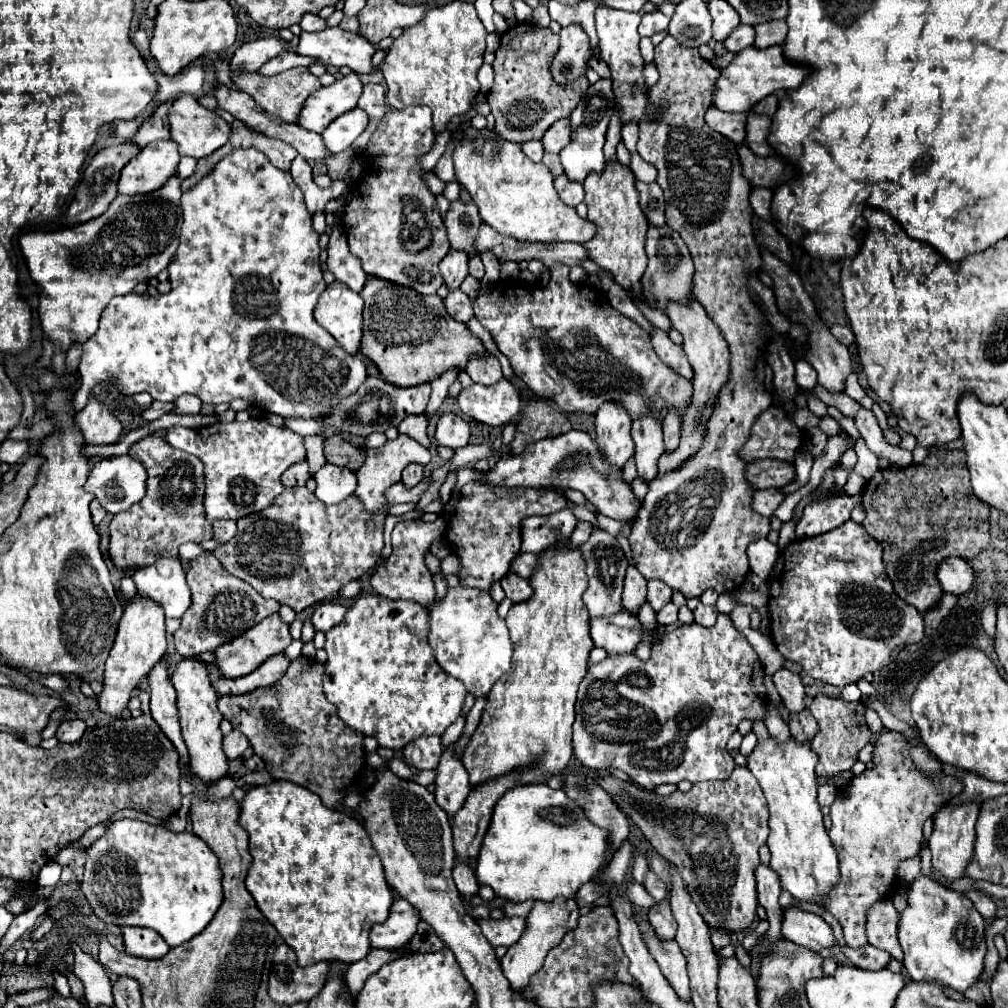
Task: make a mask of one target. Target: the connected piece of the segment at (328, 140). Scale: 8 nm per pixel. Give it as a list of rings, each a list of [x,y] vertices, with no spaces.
[[[359,107],[337,117],[333,123],[327,125],[327,129],[321,133],[325,149],[329,155],[337,155],[351,147],[351,143],[367,129],[369,117]]]

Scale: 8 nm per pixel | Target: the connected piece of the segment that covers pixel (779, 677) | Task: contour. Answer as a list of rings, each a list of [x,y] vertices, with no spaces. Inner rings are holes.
[[[779,669],[773,675],[773,683],[783,699],[783,705],[789,713],[801,713],[807,705],[805,705],[805,691],[803,691],[803,683],[799,675],[793,675],[787,669]]]

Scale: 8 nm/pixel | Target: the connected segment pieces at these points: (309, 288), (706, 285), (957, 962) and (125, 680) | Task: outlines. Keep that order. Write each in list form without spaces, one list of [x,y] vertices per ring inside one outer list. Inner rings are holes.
[[[239,149],[227,155],[221,163],[217,163],[213,175],[207,175],[203,183],[197,183],[197,187],[183,193],[181,209],[183,209],[181,243],[177,249],[177,259],[169,265],[171,291],[167,295],[149,297],[149,299],[137,293],[127,293],[123,297],[113,297],[109,301],[109,305],[103,309],[97,335],[93,335],[89,341],[83,343],[83,357],[79,365],[81,387],[75,393],[75,409],[79,411],[81,407],[85,407],[89,393],[93,391],[95,385],[101,383],[115,385],[117,391],[127,397],[133,397],[137,393],[149,393],[155,401],[163,401],[163,403],[175,403],[183,393],[197,395],[203,403],[213,403],[213,405],[223,401],[233,401],[233,399],[245,399],[251,405],[257,405],[259,409],[281,415],[285,419],[321,417],[329,413],[331,407],[337,405],[343,397],[355,393],[357,387],[367,377],[363,361],[357,355],[349,355],[345,349],[341,349],[339,343],[325,329],[321,329],[321,325],[313,319],[313,307],[317,305],[317,299],[325,289],[325,281],[319,267],[319,235],[311,227],[311,215],[305,209],[303,191],[293,183],[293,177],[273,167],[263,153],[255,149]]]
[[[671,35],[655,47],[655,65],[659,71],[659,81],[651,87],[649,99],[653,99],[655,105],[669,103],[669,107],[661,119],[645,123],[645,127],[639,129],[637,153],[659,171],[657,183],[663,189],[667,201],[667,225],[681,235],[695,263],[691,293],[725,335],[731,349],[731,373],[729,381],[721,387],[719,405],[709,419],[709,425],[705,427],[705,437],[697,453],[693,453],[677,471],[657,475],[657,479],[649,483],[649,493],[637,513],[635,525],[631,527],[629,545],[633,551],[635,567],[645,579],[665,581],[671,589],[679,589],[687,599],[691,599],[701,597],[701,593],[707,589],[715,589],[717,593],[739,589],[749,573],[745,547],[755,539],[765,539],[771,529],[769,519],[753,513],[749,507],[749,499],[755,489],[751,489],[745,481],[747,463],[737,455],[737,451],[745,445],[745,439],[749,439],[749,431],[757,415],[765,411],[773,401],[763,385],[767,365],[763,349],[767,347],[767,337],[761,335],[761,327],[767,321],[759,305],[751,299],[747,287],[749,277],[761,271],[761,253],[751,229],[751,185],[741,173],[737,145],[729,143],[729,139],[723,135],[717,135],[717,131],[705,125],[703,119],[713,101],[711,85],[715,83],[719,69],[711,67],[711,63],[703,59],[697,49],[683,47]]]
[[[923,873],[909,883],[905,897],[907,907],[899,913],[899,943],[905,953],[903,965],[911,979],[935,981],[963,993],[983,971],[987,953],[985,919],[963,893],[951,891]]]
[[[135,595],[129,599],[123,607],[123,615],[117,627],[115,643],[109,651],[107,663],[105,663],[105,681],[103,681],[103,693],[99,695],[99,707],[101,711],[109,715],[121,715],[123,709],[127,709],[127,703],[131,699],[131,691],[137,687],[139,679],[145,677],[151,667],[165,655],[167,641],[165,641],[165,615],[163,609],[153,603],[151,599],[143,595]]]

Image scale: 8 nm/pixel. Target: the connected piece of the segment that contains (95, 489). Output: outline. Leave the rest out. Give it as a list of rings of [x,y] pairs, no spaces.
[[[119,455],[93,465],[85,491],[91,491],[107,513],[117,515],[143,499],[145,481],[145,467],[129,455]]]

